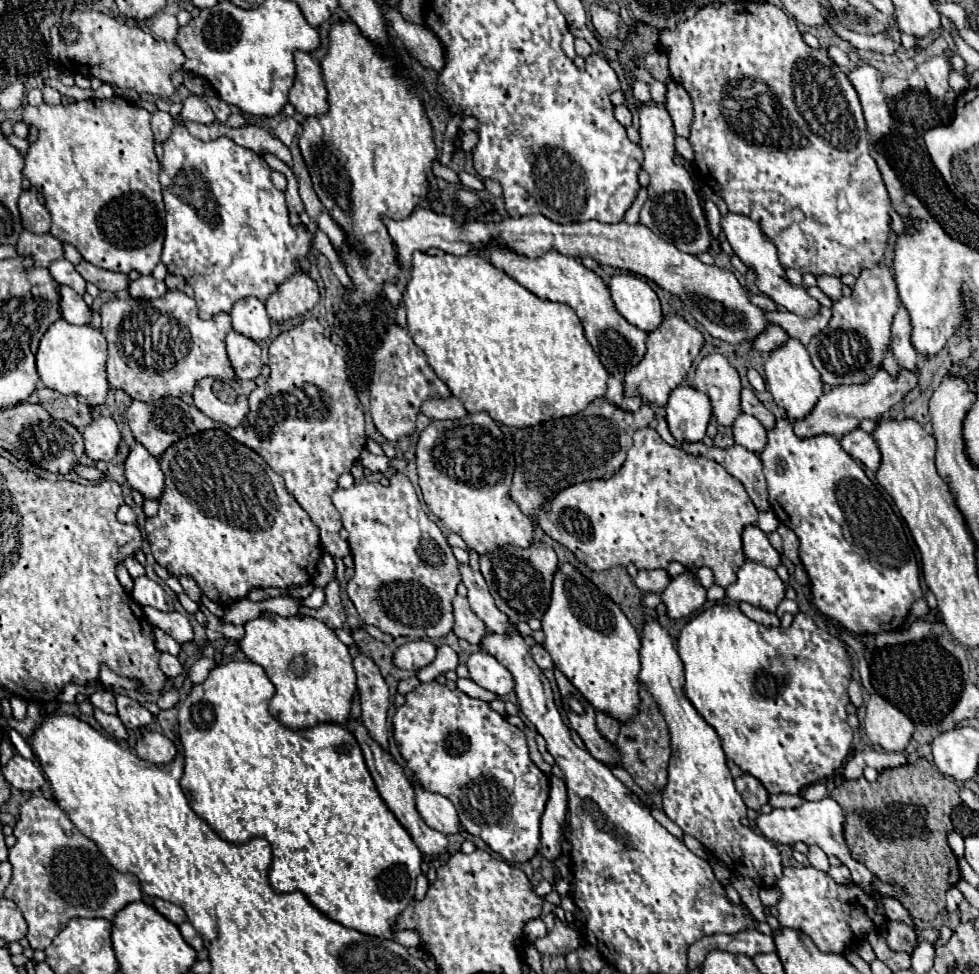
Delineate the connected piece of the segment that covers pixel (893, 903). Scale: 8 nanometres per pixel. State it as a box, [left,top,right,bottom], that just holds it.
[880,898,916,930]

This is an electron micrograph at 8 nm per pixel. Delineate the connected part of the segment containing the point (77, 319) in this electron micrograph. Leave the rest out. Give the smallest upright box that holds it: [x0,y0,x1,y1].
[60,286,92,324]

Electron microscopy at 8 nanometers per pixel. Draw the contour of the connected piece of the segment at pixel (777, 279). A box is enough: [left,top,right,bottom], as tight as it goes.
[722,212,820,316]

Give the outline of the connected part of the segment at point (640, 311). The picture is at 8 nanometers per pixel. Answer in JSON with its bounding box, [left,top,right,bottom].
[610,274,662,332]

